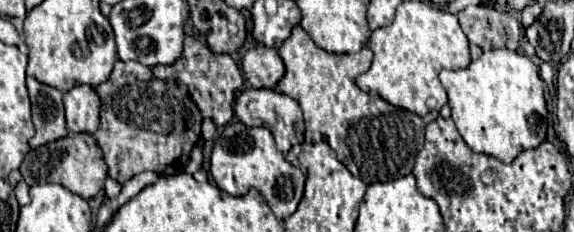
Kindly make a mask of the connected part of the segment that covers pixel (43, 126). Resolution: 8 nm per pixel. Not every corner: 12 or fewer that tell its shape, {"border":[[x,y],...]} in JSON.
{"border":[[28,77],[36,149],[66,137],[62,91]]}

